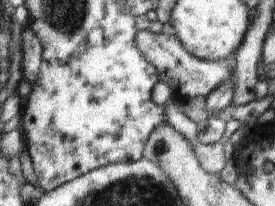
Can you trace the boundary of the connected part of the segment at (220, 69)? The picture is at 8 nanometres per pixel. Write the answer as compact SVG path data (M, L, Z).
M141 30L135 38L136 47L156 68L159 80L169 85L174 95L184 100L206 96L231 76L232 64L226 59L206 61L189 54L175 34L155 34Z

